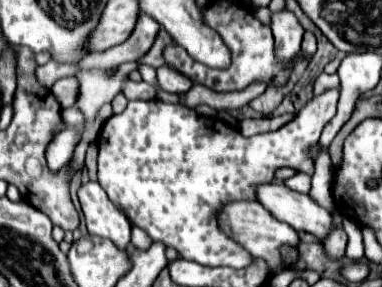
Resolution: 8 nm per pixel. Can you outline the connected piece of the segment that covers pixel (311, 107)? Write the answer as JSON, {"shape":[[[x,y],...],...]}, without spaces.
{"shape":[[[329,89],[323,95],[313,97],[287,125],[273,133],[261,133],[253,137],[243,137],[237,129],[227,125],[217,117],[197,115],[185,105],[171,105],[159,99],[153,101],[129,101],[121,115],[109,117],[97,135],[97,181],[109,195],[109,199],[119,205],[125,215],[143,231],[149,233],[153,241],[161,241],[167,247],[179,251],[183,259],[197,261],[209,267],[235,267],[243,269],[253,263],[249,255],[237,241],[233,241],[219,225],[219,211],[231,201],[255,201],[259,185],[273,183],[273,175],[281,167],[291,167],[295,171],[313,175],[313,155],[311,149],[317,145],[323,127],[331,121],[337,107],[337,89]]]}

